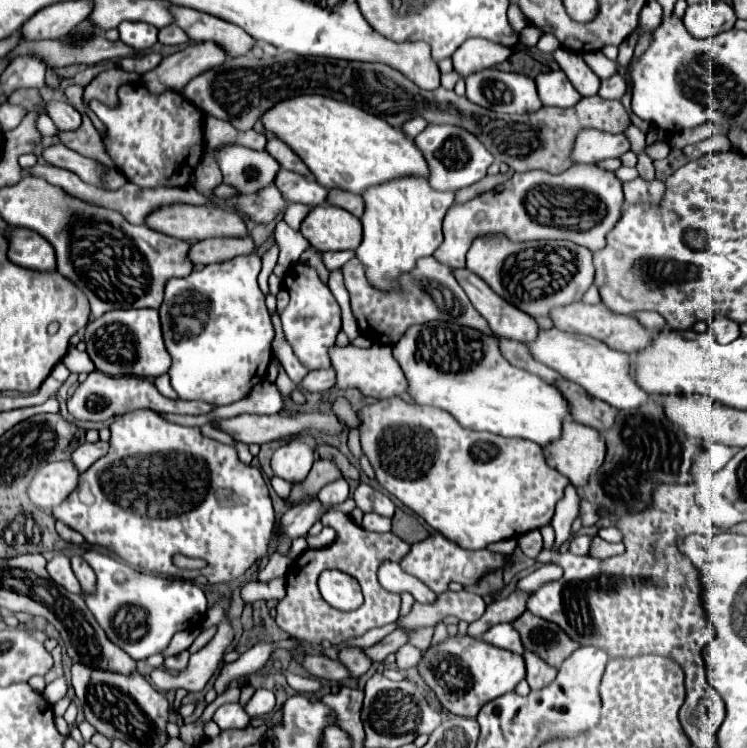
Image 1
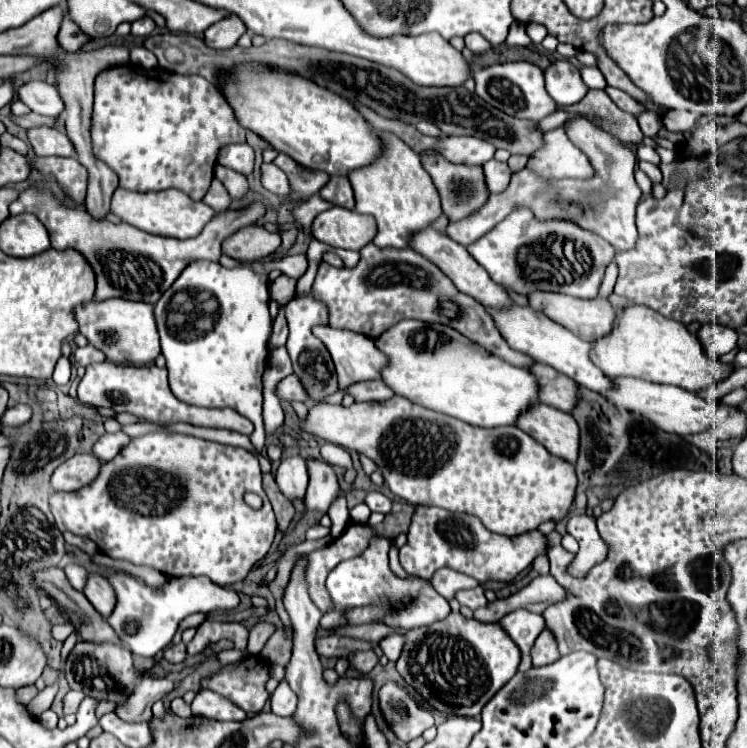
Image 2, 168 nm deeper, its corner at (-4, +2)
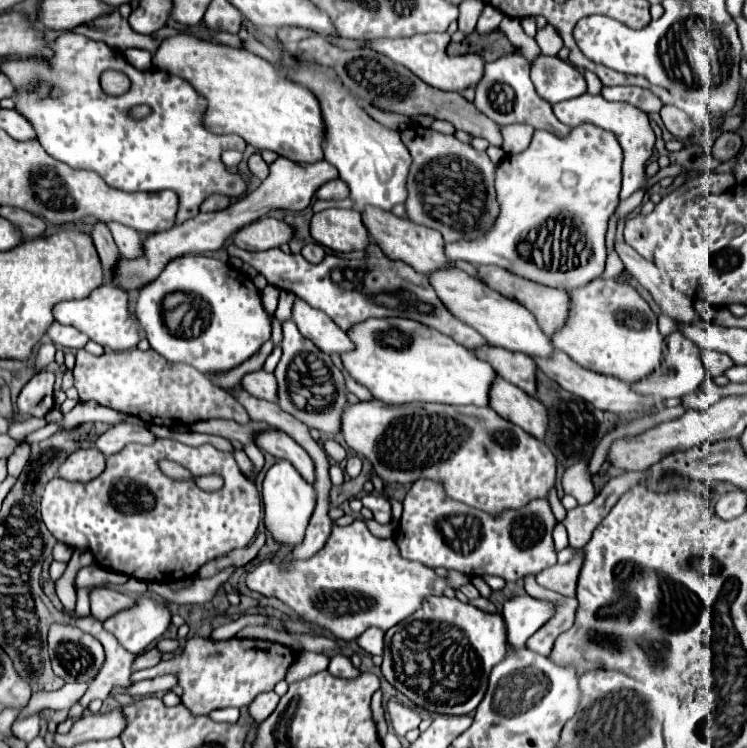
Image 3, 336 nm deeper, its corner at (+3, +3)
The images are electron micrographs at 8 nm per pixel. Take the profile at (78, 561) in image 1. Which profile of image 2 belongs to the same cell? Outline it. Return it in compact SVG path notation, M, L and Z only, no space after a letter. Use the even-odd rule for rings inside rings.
M91 572L83 594L87 596L87 600L95 606L95 610L97 610L103 618L109 618L111 610L115 608L117 598L115 598L115 590L113 590L111 584L107 582L107 578Z

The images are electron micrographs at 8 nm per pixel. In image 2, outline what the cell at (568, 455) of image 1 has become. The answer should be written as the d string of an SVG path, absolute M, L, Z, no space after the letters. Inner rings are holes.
M541 402L531 404L527 412L521 412L515 426L533 436L551 454L575 464L579 446L579 428L575 426L575 420L569 412L551 408Z

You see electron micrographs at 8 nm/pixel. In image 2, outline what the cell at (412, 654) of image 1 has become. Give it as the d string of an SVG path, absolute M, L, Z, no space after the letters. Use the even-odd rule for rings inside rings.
M389 634L379 642L379 648L383 650L383 654L395 662L399 658L399 652L403 650L403 636L401 634Z

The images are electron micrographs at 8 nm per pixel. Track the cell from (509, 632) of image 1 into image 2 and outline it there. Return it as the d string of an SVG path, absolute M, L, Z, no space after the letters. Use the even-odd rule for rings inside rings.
M517 608L511 614L503 616L499 620L499 624L507 630L511 640L519 646L522 661L518 670L526 672L532 666L531 648L533 648L533 642L545 628L543 616L541 614L533 614L533 612L525 610L525 608Z

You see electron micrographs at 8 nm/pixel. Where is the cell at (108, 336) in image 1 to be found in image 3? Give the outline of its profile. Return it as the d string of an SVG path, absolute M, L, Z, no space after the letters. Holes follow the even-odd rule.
M102 283L84 299L78 299L78 301L72 299L72 301L58 303L52 309L52 313L58 323L76 327L80 333L86 333L92 341L100 343L104 349L128 351L140 343L140 331L138 331L138 325L130 309L130 295L124 289L118 289L110 283Z

